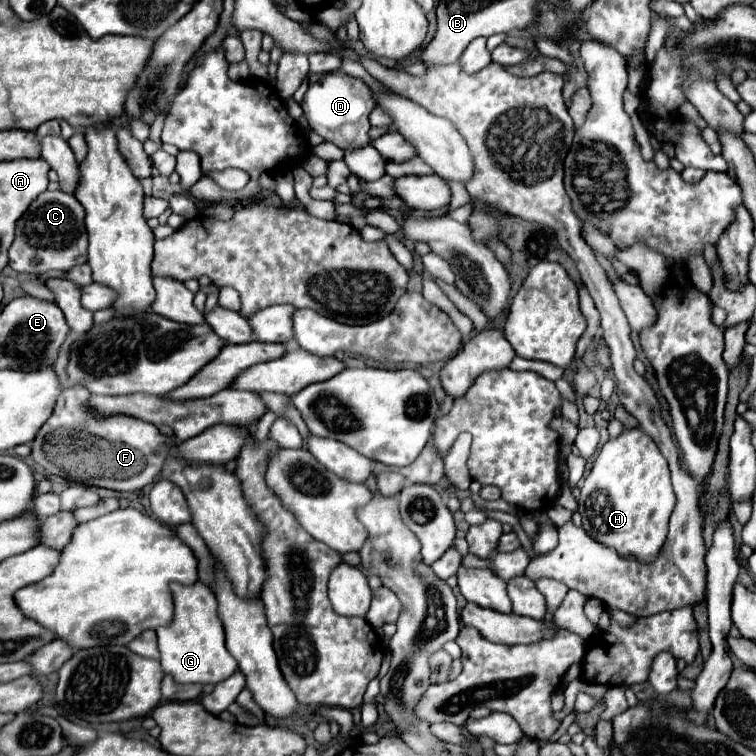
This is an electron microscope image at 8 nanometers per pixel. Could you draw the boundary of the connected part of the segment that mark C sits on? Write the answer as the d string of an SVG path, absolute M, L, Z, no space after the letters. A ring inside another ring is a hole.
M43 191L17 221L17 237L9 249L9 265L17 273L39 275L45 271L69 271L87 263L87 229L83 223L85 211L81 203L61 191Z

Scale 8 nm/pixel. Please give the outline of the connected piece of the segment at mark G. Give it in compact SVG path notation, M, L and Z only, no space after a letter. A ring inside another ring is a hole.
M201 581L193 585L171 583L171 595L175 601L173 621L165 627L157 627L163 671L173 675L177 683L221 683L237 669L237 661L225 647L225 633L217 617L215 595Z

